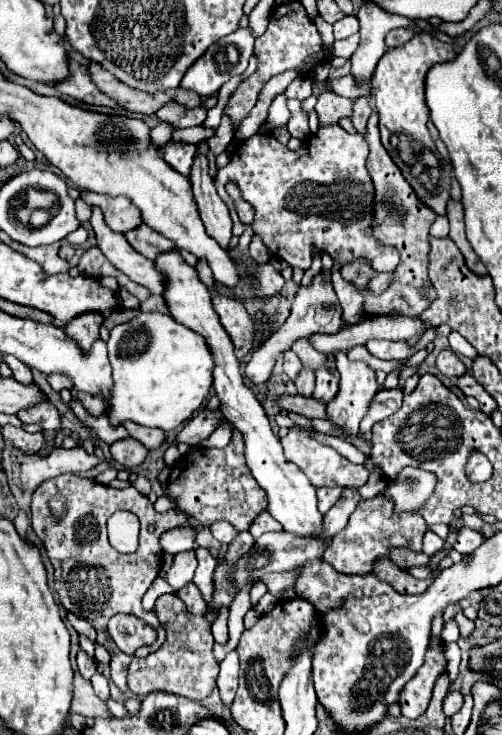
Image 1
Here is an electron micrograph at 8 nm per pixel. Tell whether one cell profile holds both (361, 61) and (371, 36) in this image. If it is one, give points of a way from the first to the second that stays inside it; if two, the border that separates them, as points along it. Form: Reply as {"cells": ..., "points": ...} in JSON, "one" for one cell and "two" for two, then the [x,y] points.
{"cells":"one","points":[[371,51]]}

